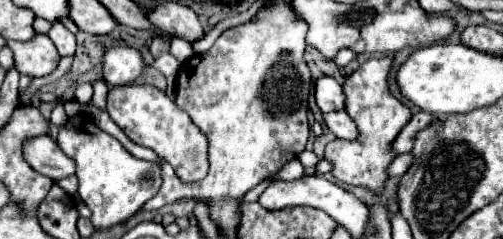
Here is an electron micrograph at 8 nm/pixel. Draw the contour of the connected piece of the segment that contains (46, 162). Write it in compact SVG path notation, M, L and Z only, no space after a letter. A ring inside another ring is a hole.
M38 135L26 139L22 145L22 155L30 167L52 181L60 181L74 173L74 161L64 155L64 151L48 135Z

